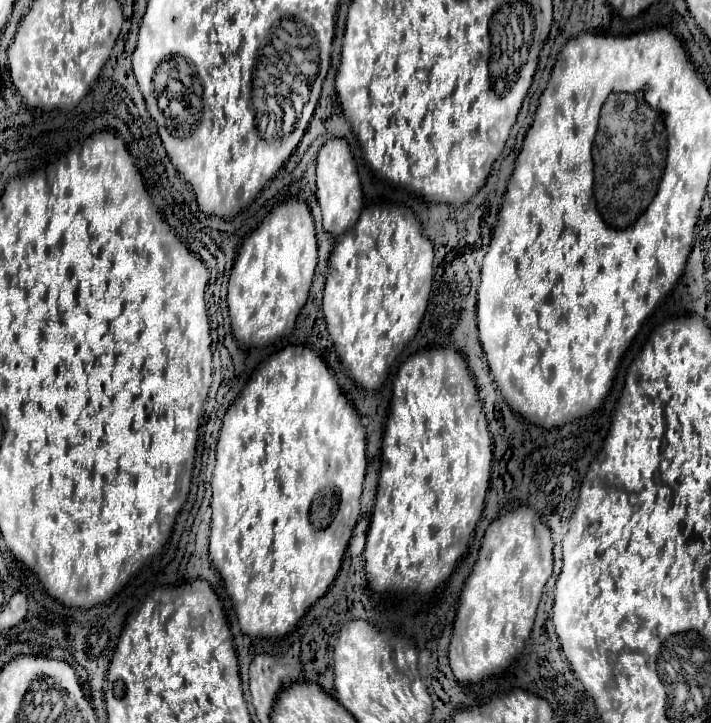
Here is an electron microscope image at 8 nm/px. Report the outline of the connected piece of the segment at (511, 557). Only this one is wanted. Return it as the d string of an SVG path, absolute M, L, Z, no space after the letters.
M528 506L510 508L484 534L478 560L462 588L452 630L450 666L458 682L476 684L502 674L518 660L536 608L552 574L552 532Z

